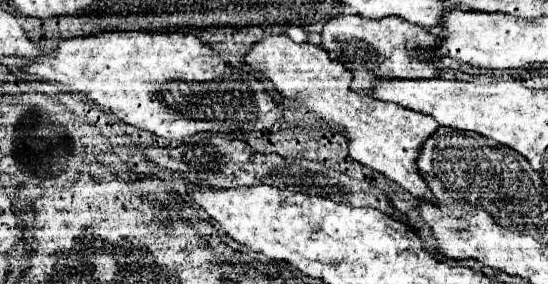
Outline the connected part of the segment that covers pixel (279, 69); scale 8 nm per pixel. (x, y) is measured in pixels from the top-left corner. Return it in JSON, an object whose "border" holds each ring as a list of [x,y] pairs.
{"border":[[[268,35],[254,43],[244,57],[244,63],[252,71],[258,71],[270,79],[282,97],[302,101],[310,113],[328,119],[334,125],[342,125],[348,133],[348,151],[354,161],[396,181],[414,197],[434,201],[428,185],[416,171],[416,157],[422,141],[438,129],[438,123],[430,115],[422,115],[394,103],[384,103],[351,90],[352,77],[328,77],[328,53],[322,47],[312,43],[294,43],[288,35]]]}

